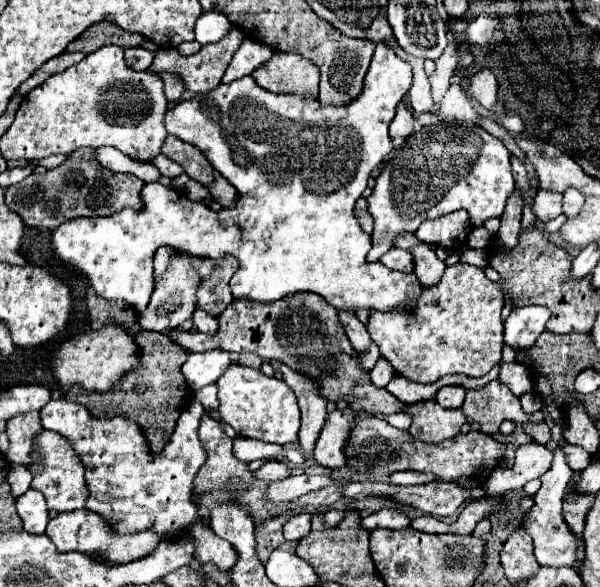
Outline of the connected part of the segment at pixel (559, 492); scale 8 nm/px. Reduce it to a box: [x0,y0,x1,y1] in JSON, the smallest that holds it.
[517,449,577,567]

